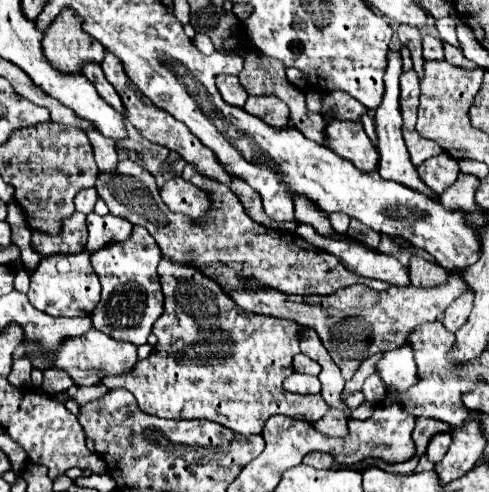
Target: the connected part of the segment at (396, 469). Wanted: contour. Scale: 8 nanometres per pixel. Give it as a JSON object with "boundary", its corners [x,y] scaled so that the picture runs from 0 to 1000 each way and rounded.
{"boundary":[[[853,927],[843,929],[838,935],[826,939],[826,941],[814,941],[814,943],[791,943],[783,937],[781,943],[773,937],[763,937],[759,941],[761,949],[773,949],[781,955],[789,955],[798,961],[808,963],[840,963],[843,959],[849,959],[849,953],[859,937],[859,931]]]}

